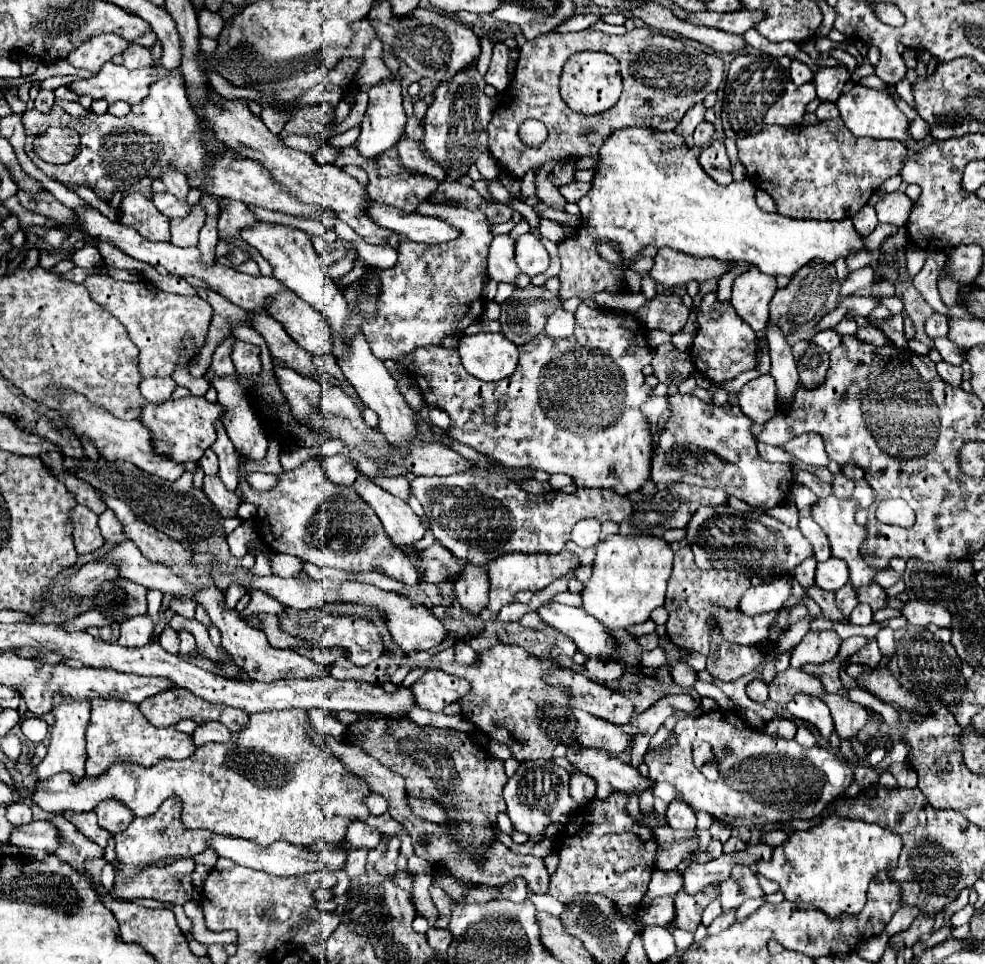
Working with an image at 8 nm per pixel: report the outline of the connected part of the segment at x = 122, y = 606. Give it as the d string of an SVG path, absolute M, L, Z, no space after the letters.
M120 576L104 582L94 600L92 608L100 610L108 618L114 618L118 624L146 614L146 588Z

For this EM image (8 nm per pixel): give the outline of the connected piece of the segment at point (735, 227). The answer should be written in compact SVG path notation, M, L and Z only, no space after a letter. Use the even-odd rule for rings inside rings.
M652 126L620 128L616 130L616 134L612 134L612 138L604 140L604 146L600 146L596 156L598 160L592 168L594 170L594 178L590 182L592 186L588 194L578 202L580 214L582 214L578 234L574 240L562 242L560 244L562 250L558 250L560 262L562 262L560 300L572 298L572 296L578 296L580 300L584 300L592 292L600 292L604 288L610 292L618 292L626 286L626 280L618 268L614 266L598 268L602 266L596 246L594 246L598 238L604 242L616 240L622 248L624 262L634 258L644 246L654 246L654 248L670 246L674 250L688 252L692 256L712 256L724 262L730 262L730 260L748 262L772 276L780 276L780 274L792 276L796 274L800 266L812 260L824 260L832 264L838 256L848 256L850 252L862 248L862 236L856 232L850 218L844 218L838 222L820 222L820 220L796 220L796 218L788 218L782 214L768 214L758 208L756 204L758 188L748 178L740 182L732 182L728 186L720 186L704 172L704 168L698 162L696 152L686 146L684 136L676 134L674 130L660 132L660 130L654 130ZM690 204L708 204L710 208L714 208L716 216L704 218L700 216L698 210L696 212L690 210Z

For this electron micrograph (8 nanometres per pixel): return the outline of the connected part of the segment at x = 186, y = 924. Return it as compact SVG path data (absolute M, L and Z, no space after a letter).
M165 903L165 906L174 912L180 930L182 930L184 934L188 934L190 928L192 928L192 920L186 916L183 906L171 903Z

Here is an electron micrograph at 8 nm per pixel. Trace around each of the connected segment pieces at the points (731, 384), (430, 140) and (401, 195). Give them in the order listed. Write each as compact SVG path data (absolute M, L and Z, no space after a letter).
M753 369L738 375L736 378L730 381L726 381L723 383L713 382L713 385L714 385L713 388L716 388L716 387L722 388L726 390L729 394L733 394L733 393L736 394L741 390L744 384L746 384L747 382L749 382L754 378L757 378L758 376L760 376L760 373L758 372L758 370Z
M476 66L460 70L452 80L440 82L434 90L434 102L424 116L424 140L422 148L428 150L430 158L436 160L448 180L458 180L468 172L468 166L476 162L480 152L488 150L488 122L496 108L496 98L484 94L484 76L478 74Z
M348 146L348 148L342 148L334 166L338 168L344 168L346 164L356 164L360 166L362 170L366 170L366 174L370 176L370 184L368 184L368 194L378 200L378 202L384 202L388 206L394 206L394 208L400 208L400 210L406 210L406 212L414 212L418 202L428 198L432 192L436 192L438 188L438 182L436 178L428 178L426 174L412 174L412 170L404 170L404 166L400 166L400 160L396 158L396 148L392 148L390 152L384 152L380 154L380 158L374 158L374 162L368 162L368 158L364 158L356 146Z

